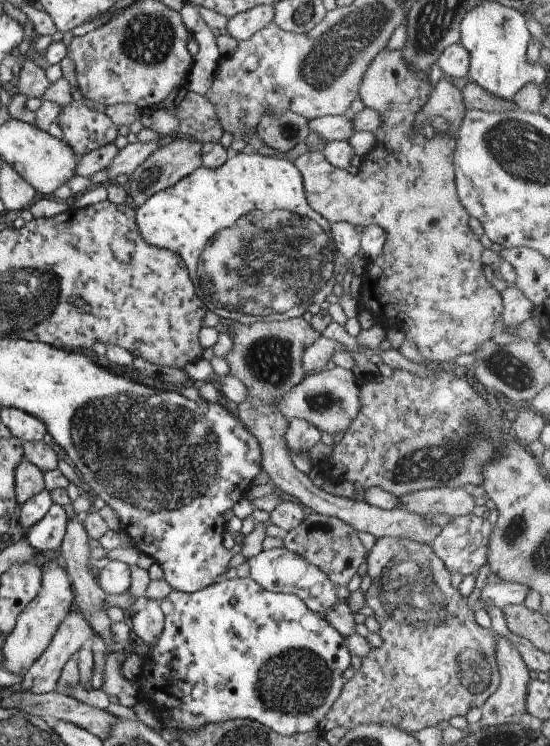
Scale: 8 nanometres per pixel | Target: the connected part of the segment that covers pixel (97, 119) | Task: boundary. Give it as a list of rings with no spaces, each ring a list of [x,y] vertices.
[[[72,101],[60,108],[56,117],[64,144],[79,159],[97,148],[113,143],[118,128],[103,112],[94,112],[83,101]]]

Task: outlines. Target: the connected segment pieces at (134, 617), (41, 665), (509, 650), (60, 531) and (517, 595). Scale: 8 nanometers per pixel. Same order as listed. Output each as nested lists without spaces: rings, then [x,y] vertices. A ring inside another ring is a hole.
[[[147,599],[141,610],[127,615],[126,621],[133,638],[146,645],[151,645],[159,637],[163,625],[158,602],[152,599]]]
[[[77,610],[69,612],[53,634],[49,645],[27,668],[18,687],[37,695],[54,691],[63,665],[92,634],[83,614]]]
[[[495,636],[494,658],[498,672],[499,683],[496,690],[485,700],[480,707],[481,719],[476,727],[493,727],[500,725],[518,725],[520,716],[526,712],[526,685],[530,680],[528,670],[523,665],[519,654],[512,648],[512,645],[502,637]]]
[[[56,503],[51,504],[45,515],[26,529],[23,539],[40,554],[55,554],[63,539],[66,522],[63,507]]]
[[[485,582],[479,594],[477,607],[498,607],[503,609],[506,605],[522,605],[525,594],[529,588],[520,583],[499,582],[491,584]]]

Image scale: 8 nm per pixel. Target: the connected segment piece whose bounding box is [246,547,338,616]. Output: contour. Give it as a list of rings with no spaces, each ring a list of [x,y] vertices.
[[[283,547],[261,550],[258,554],[247,558],[246,562],[249,567],[250,580],[273,593],[292,593],[305,604],[309,611],[324,616],[331,606],[338,602],[335,585],[314,565]]]

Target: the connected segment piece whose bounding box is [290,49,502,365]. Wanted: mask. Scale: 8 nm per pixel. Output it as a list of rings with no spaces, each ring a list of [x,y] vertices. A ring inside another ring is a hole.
[[[385,51],[382,52],[368,65],[368,68],[363,72],[361,83],[358,89],[358,97],[366,109],[376,111],[377,113],[386,117],[386,122],[383,122],[379,129],[373,133],[375,136],[375,145],[367,152],[367,160],[363,160],[359,166],[359,170],[355,176],[347,174],[343,170],[339,170],[328,164],[321,152],[306,151],[301,156],[293,158],[290,162],[295,166],[295,169],[300,173],[302,179],[303,193],[307,205],[316,213],[319,214],[327,223],[335,223],[344,221],[351,224],[353,227],[375,224],[379,226],[385,234],[384,246],[380,256],[375,260],[367,262],[360,275],[361,287],[359,290],[360,299],[357,302],[358,310],[365,310],[376,318],[376,323],[383,327],[395,327],[405,334],[405,339],[415,344],[419,356],[422,356],[430,365],[436,365],[441,361],[451,361],[456,356],[462,354],[471,354],[474,351],[478,352],[478,348],[482,343],[492,338],[492,331],[494,329],[493,323],[502,310],[502,303],[500,294],[485,280],[482,274],[482,263],[480,262],[480,254],[483,247],[478,242],[478,236],[473,234],[467,222],[469,220],[468,213],[465,208],[459,203],[456,186],[454,169],[452,166],[452,153],[454,150],[454,142],[456,140],[455,134],[447,135],[443,133],[434,134],[433,138],[426,140],[423,137],[423,132],[420,129],[418,132],[411,130],[411,121],[413,116],[419,108],[422,108],[427,101],[428,95],[432,92],[432,88],[427,83],[427,73],[411,73],[408,70],[408,65],[404,64],[402,55],[399,51]]]

